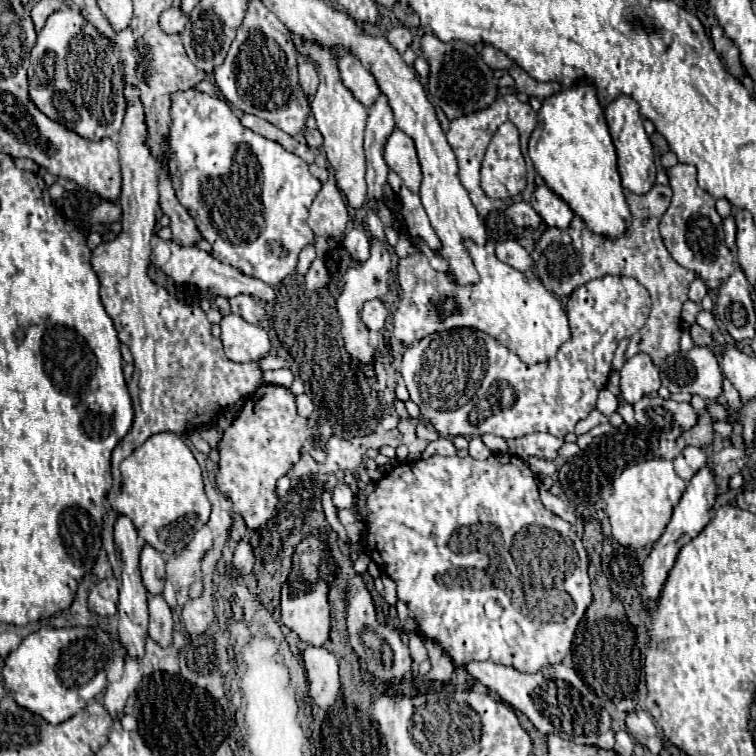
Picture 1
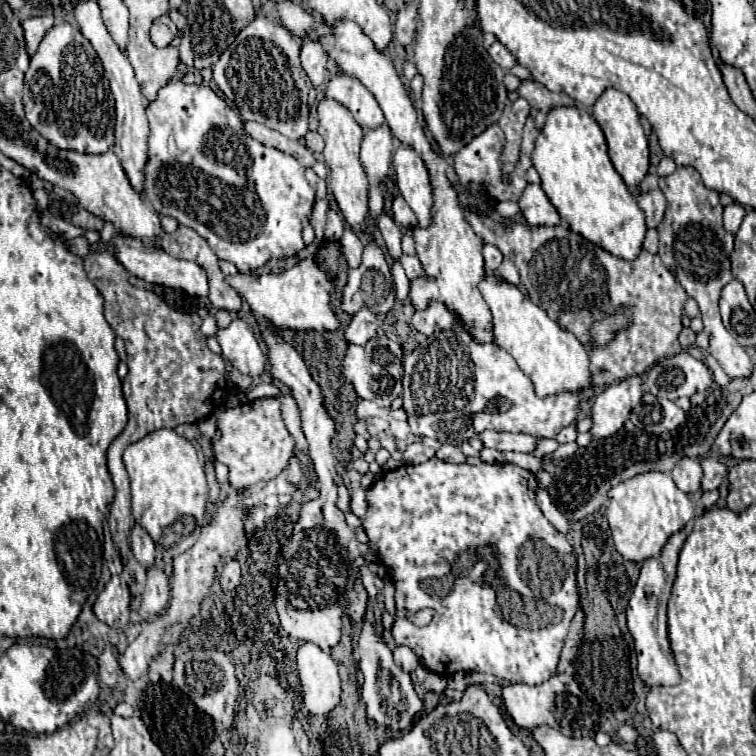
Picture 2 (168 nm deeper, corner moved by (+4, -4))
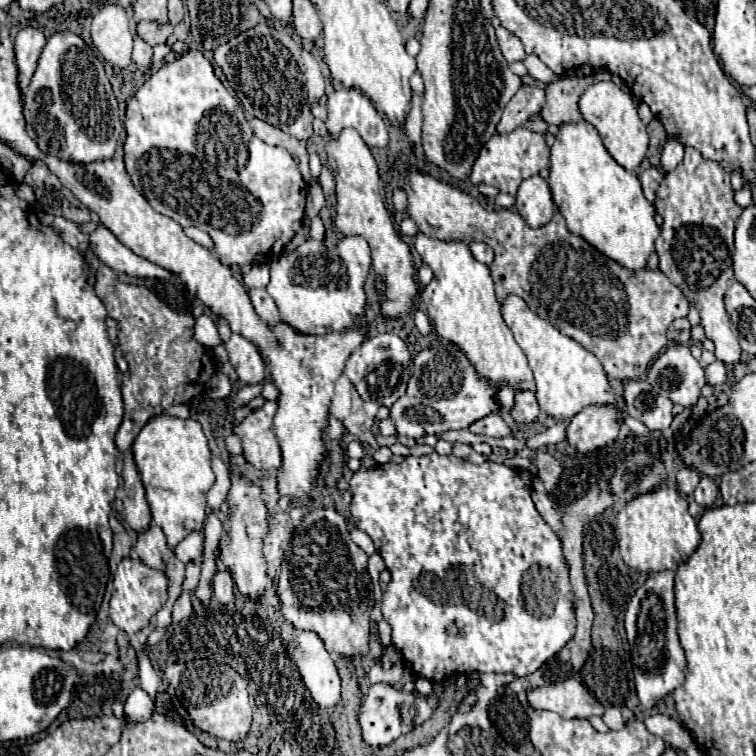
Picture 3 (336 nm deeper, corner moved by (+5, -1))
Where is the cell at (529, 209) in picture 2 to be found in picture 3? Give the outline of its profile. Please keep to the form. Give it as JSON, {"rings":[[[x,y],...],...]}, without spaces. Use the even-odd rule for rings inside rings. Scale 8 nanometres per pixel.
{"rings":[[[533,176],[521,182],[515,202],[519,214],[533,228],[547,224],[555,214],[555,204],[547,182],[541,176]]]}

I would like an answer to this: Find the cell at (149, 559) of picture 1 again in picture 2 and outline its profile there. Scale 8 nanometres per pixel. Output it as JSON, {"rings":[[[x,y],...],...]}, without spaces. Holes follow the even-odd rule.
{"rings":[[[134,523],[134,525],[132,525],[132,531],[130,531],[130,547],[132,547],[134,557],[136,557],[144,567],[146,567],[146,565],[154,565],[154,561],[156,561],[154,541],[152,541],[152,537],[150,537],[138,523]]]}

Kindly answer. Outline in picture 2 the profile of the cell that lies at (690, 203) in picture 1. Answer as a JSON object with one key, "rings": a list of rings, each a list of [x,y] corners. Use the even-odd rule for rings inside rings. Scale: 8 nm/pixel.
{"rings":[[[678,167],[672,175],[662,177],[660,191],[666,197],[668,207],[662,223],[658,225],[658,255],[666,269],[674,273],[676,281],[684,287],[688,297],[696,299],[696,303],[700,305],[704,333],[710,337],[708,353],[718,361],[718,365],[726,371],[728,377],[748,377],[754,369],[754,363],[748,351],[742,345],[738,345],[738,341],[726,331],[718,309],[722,287],[734,279],[730,271],[730,259],[726,253],[726,247],[732,247],[734,243],[734,235],[724,229],[724,207],[720,205],[720,193],[704,187],[700,173],[694,167]]]}

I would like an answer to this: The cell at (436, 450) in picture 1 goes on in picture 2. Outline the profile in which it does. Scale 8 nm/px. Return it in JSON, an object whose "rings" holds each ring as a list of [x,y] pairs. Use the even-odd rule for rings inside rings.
{"rings":[[[442,445],[438,449],[436,457],[442,461],[448,461],[448,463],[464,463],[466,461],[466,455],[460,451],[458,445]]]}

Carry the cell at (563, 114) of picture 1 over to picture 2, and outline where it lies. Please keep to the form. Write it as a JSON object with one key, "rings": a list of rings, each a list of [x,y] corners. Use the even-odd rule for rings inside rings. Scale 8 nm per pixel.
{"rings":[[[582,107],[552,109],[536,139],[532,163],[542,179],[544,193],[574,233],[580,233],[614,257],[634,261],[640,255],[646,235],[646,215],[622,177],[618,177],[614,165],[610,165],[602,129],[588,111]]]}

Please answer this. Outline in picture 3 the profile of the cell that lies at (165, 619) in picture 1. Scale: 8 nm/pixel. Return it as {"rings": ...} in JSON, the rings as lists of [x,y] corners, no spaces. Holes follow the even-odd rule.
{"rings":[[[151,524],[149,530],[141,532],[137,538],[135,552],[139,554],[141,562],[145,562],[145,566],[165,572],[165,566],[167,566],[165,554],[169,554],[169,548],[165,544],[165,536],[163,536],[161,528]]]}

